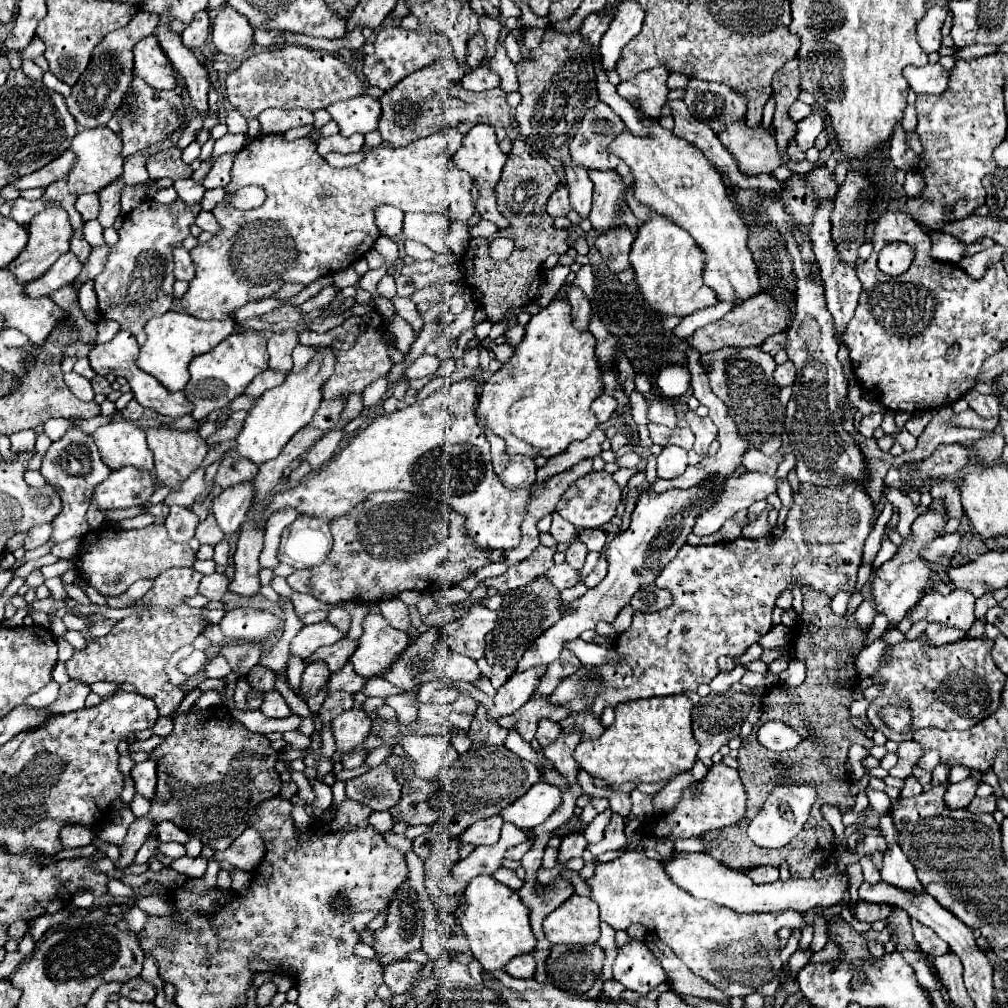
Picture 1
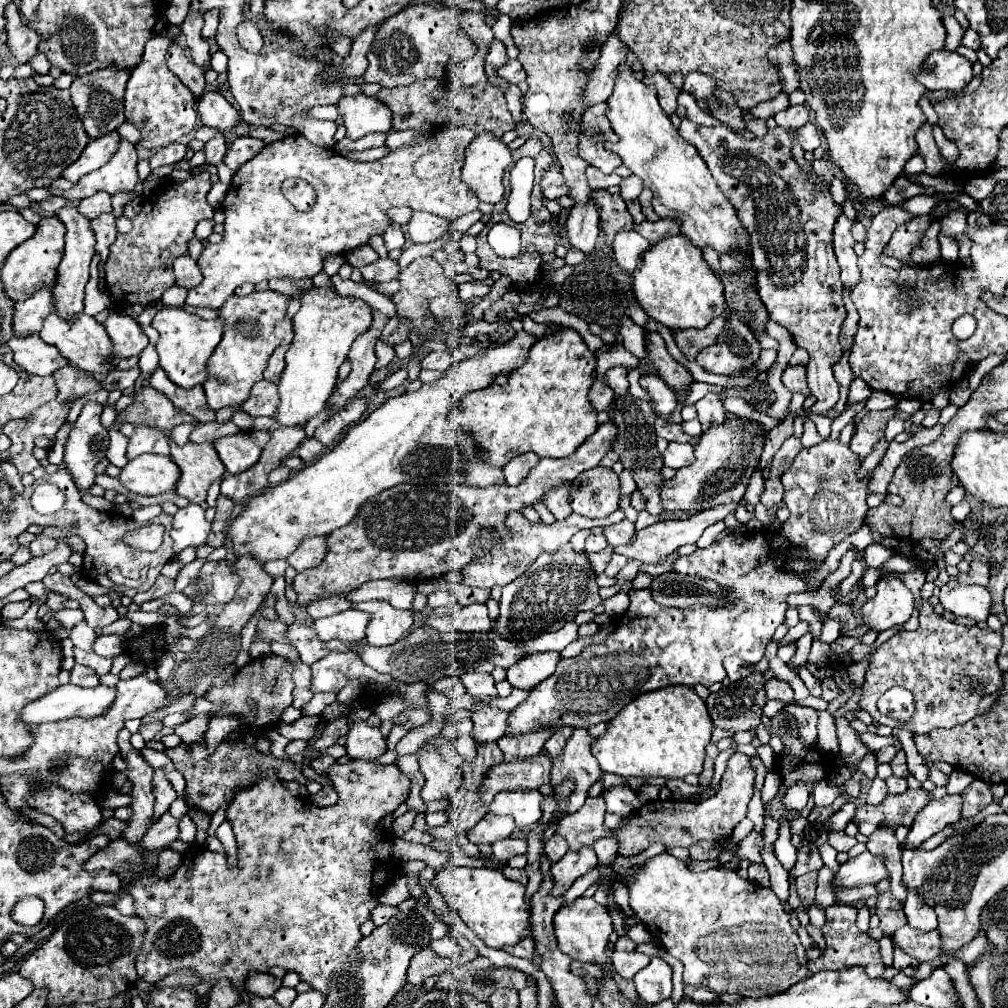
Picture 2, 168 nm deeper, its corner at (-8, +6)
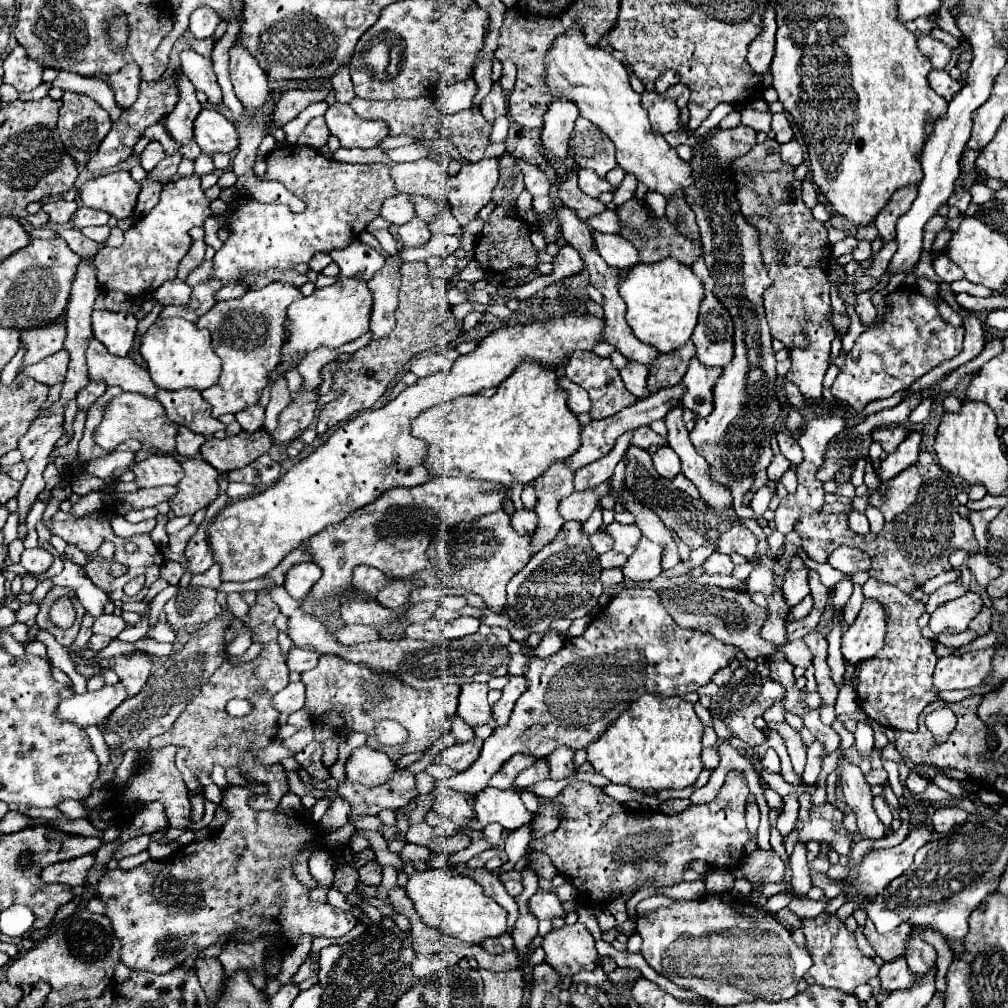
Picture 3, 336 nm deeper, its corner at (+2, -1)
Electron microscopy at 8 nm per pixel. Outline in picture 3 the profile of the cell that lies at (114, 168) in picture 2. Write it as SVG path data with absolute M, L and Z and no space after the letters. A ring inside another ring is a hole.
M127 171L103 175L87 181L81 191L81 203L91 209L101 209L117 219L131 217L141 185L131 179Z

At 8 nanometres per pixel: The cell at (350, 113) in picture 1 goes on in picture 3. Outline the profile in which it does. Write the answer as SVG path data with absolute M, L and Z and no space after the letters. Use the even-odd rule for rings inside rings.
M335 103L325 111L325 121L331 129L331 135L341 141L341 147L349 149L377 147L389 135L389 127L385 125L385 121L361 119L349 105L341 103Z

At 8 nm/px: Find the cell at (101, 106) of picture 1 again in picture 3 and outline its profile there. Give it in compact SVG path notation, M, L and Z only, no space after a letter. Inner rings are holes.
M65 91L65 95L63 95L63 107L59 111L57 129L59 129L61 141L65 145L65 151L73 157L73 161L77 163L77 167L83 167L85 161L89 161L89 157L93 157L93 153L97 153L103 137L109 133L109 129L111 129L111 117L91 97L79 95L79 93L73 93L73 91Z

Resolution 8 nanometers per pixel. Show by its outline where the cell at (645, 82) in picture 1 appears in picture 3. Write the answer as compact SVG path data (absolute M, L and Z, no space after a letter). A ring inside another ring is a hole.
M645 91L643 93L643 107L649 111L651 127L655 133L669 133L669 131L679 131L679 107L675 101L661 99L659 93L655 91Z

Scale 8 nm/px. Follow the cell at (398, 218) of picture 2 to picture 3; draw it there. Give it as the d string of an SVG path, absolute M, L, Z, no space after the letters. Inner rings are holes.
M397 193L393 197L389 197L383 205L381 205L381 217L385 217L389 223L393 225L405 225L415 217L415 209L413 209L413 201L409 201L409 195L405 193Z

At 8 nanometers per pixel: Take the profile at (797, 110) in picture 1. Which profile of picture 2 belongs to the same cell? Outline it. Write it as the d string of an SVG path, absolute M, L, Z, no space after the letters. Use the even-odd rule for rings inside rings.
M789 106L787 110L783 110L775 116L775 122L777 122L777 126L781 126L785 130L789 130L789 128L797 130L803 124L807 124L809 114L811 114L811 110L807 106Z

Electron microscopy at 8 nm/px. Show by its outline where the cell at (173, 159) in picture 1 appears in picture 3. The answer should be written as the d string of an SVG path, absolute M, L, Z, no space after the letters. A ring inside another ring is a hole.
M151 141L145 147L145 151L141 153L141 165L143 165L145 171L151 171L161 159L163 159L163 149L161 149L159 141Z

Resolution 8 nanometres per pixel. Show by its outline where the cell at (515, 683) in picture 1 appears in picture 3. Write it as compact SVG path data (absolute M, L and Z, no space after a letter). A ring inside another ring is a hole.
M475 739L475 741L463 743L461 747L447 747L445 751L441 751L433 757L433 763L443 763L443 765L451 767L453 771L461 773L461 771L469 769L469 765L473 765L473 761L479 757L481 745L483 745L483 741Z

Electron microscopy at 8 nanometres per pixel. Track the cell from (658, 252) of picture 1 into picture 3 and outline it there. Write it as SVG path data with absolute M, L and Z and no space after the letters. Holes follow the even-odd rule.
M671 257L651 265L639 263L629 271L619 293L627 303L627 325L641 343L655 347L657 353L671 353L691 339L703 299L703 285L693 269Z

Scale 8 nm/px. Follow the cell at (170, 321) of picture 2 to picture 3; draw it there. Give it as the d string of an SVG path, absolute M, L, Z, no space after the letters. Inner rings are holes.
M157 319L141 341L141 355L147 361L153 383L159 389L179 391L193 387L203 391L217 383L221 373L221 361L211 349L211 337L207 329L199 329L195 323L185 319Z

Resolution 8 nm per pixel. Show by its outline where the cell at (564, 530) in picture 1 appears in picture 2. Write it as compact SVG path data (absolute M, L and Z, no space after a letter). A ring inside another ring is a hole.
M569 484L551 490L551 492L543 498L545 506L553 512L553 516L555 516L557 520L563 520L563 518L567 518L567 516L573 512L571 506L569 506L569 502L567 502L567 496L569 496Z

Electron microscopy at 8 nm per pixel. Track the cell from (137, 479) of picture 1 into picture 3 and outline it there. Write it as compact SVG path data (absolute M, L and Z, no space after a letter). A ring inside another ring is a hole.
M149 455L133 469L133 473L137 475L135 483L141 489L177 485L183 479L183 467L173 455Z

